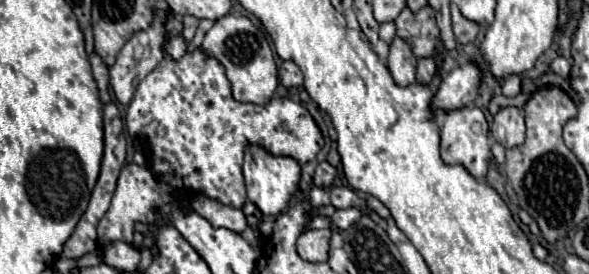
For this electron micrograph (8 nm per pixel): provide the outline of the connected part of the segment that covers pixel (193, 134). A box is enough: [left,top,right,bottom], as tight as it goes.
[97,47,323,247]

